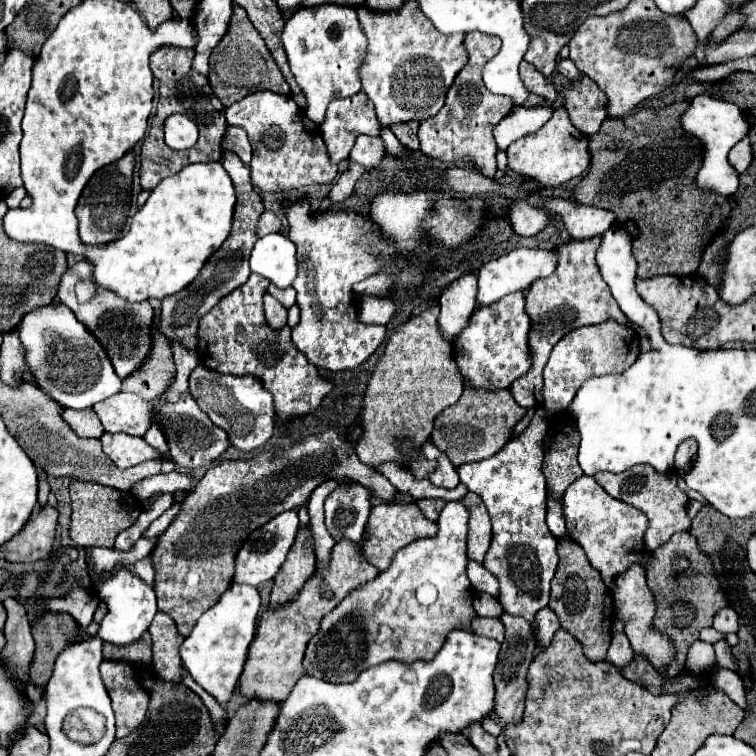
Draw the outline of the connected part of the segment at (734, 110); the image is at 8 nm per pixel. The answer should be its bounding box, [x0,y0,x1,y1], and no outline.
[680,96,752,196]

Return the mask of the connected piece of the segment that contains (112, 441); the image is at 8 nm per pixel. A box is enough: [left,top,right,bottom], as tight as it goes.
[102,434,162,470]

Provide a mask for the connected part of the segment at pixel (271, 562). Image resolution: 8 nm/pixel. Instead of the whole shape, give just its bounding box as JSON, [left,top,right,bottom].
[232,510,298,586]

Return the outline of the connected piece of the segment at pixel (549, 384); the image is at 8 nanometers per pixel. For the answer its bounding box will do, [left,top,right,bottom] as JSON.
[542,320,640,412]

